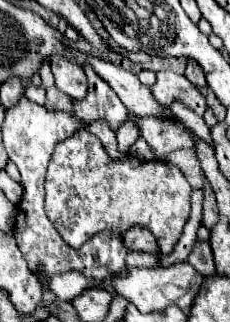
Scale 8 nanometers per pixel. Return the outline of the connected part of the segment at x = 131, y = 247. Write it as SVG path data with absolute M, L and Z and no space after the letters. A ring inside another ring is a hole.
M143 227L129 229L129 233L123 235L123 241L125 241L127 251L131 251L131 253L151 253L151 255L159 255L159 247L157 247L155 237L147 229L143 229Z

